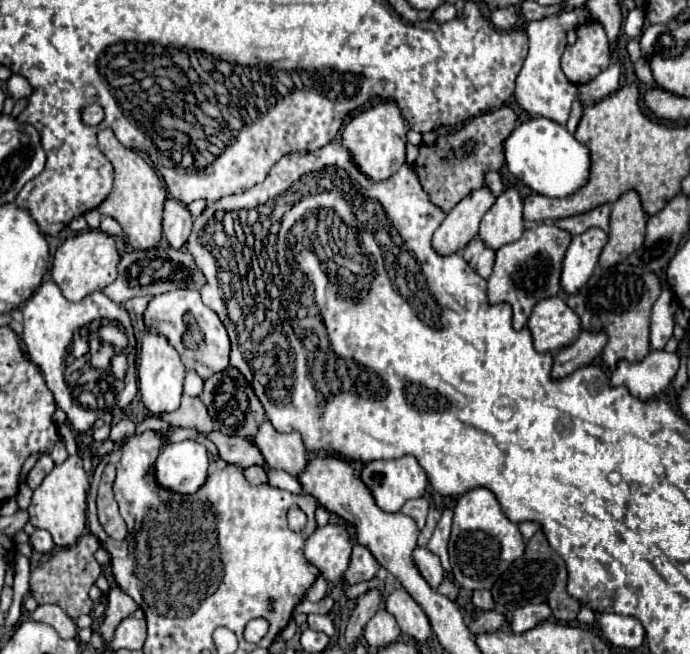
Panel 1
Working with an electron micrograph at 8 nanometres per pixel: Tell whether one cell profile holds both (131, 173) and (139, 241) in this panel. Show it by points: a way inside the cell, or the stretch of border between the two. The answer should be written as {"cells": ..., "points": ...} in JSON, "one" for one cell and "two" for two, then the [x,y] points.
{"cells":"one","points":[[139,223]]}

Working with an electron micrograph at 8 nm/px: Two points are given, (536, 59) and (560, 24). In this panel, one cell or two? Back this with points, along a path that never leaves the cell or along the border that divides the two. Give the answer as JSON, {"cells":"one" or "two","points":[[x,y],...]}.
{"cells":"one","points":[[553,43]]}

